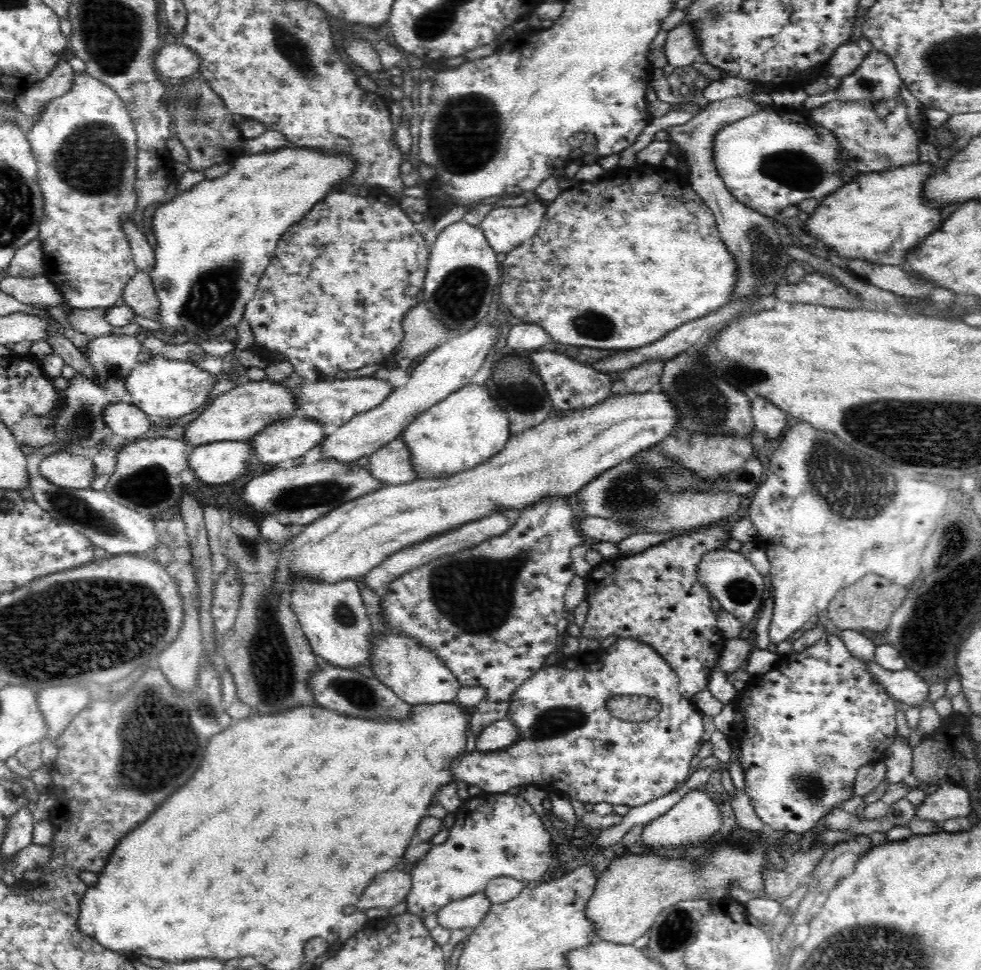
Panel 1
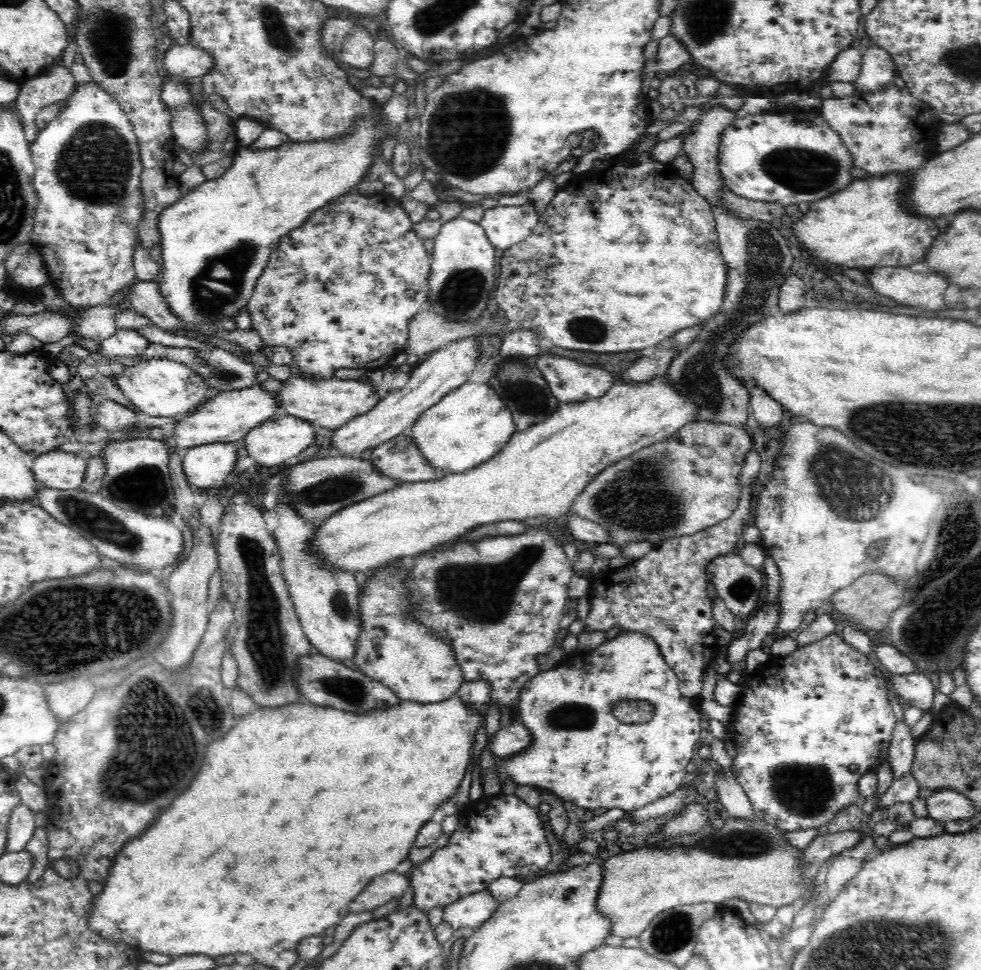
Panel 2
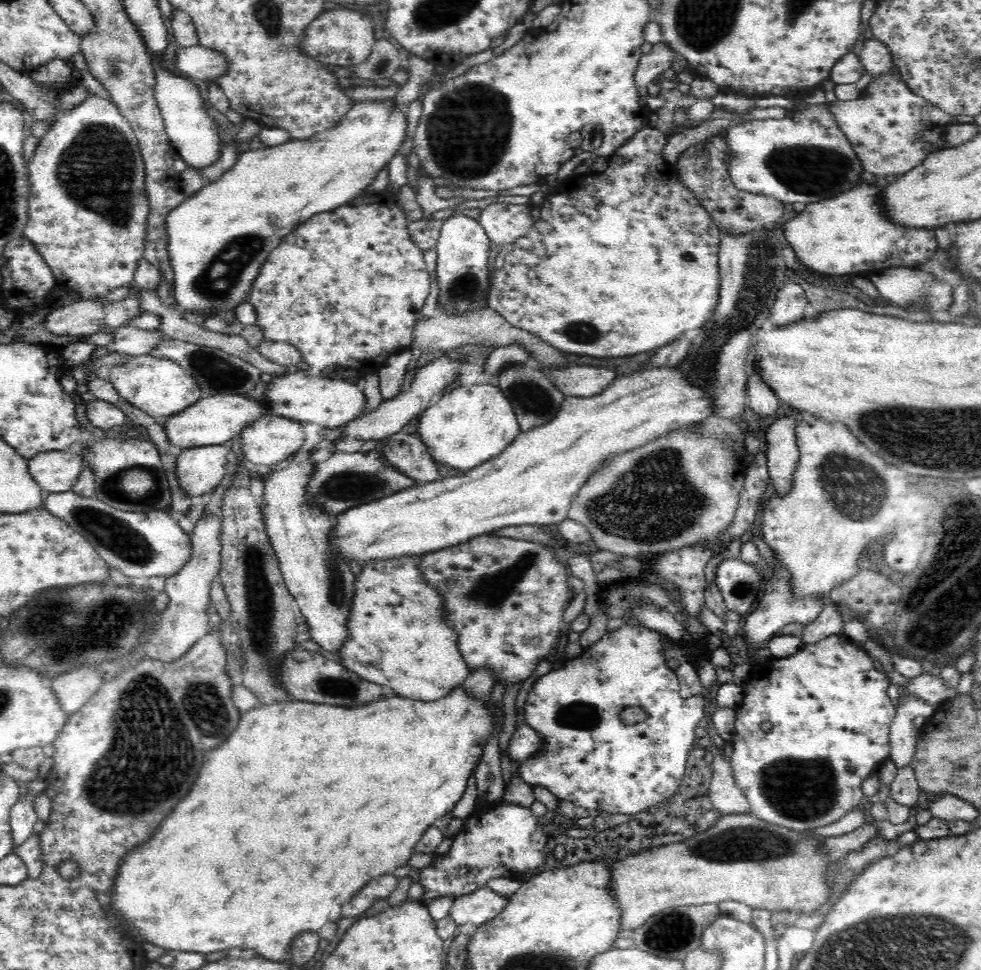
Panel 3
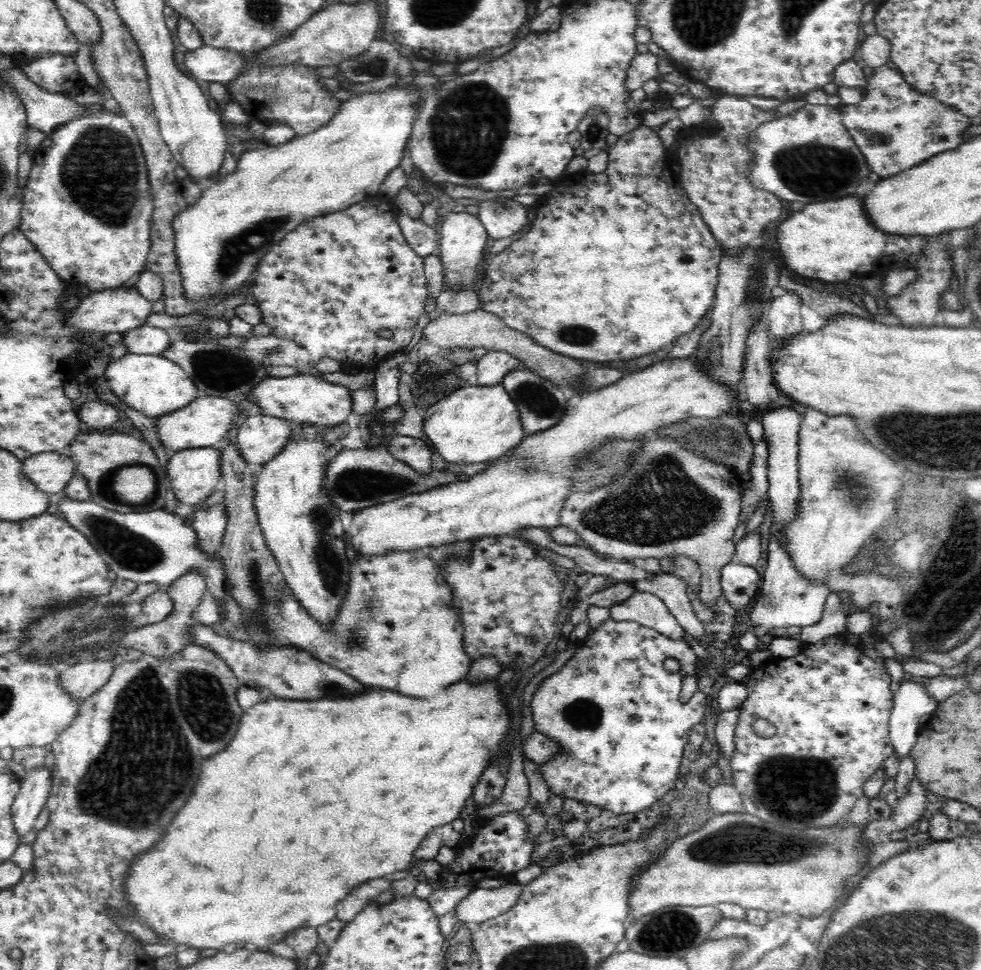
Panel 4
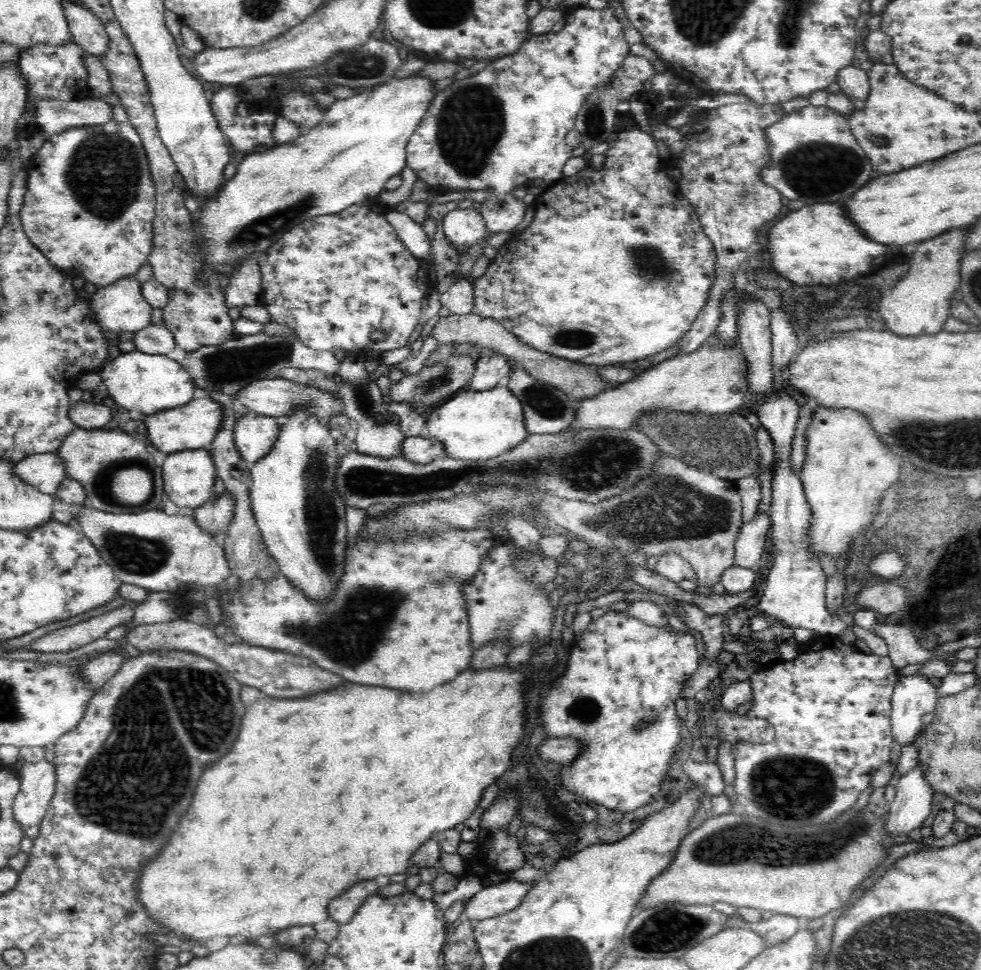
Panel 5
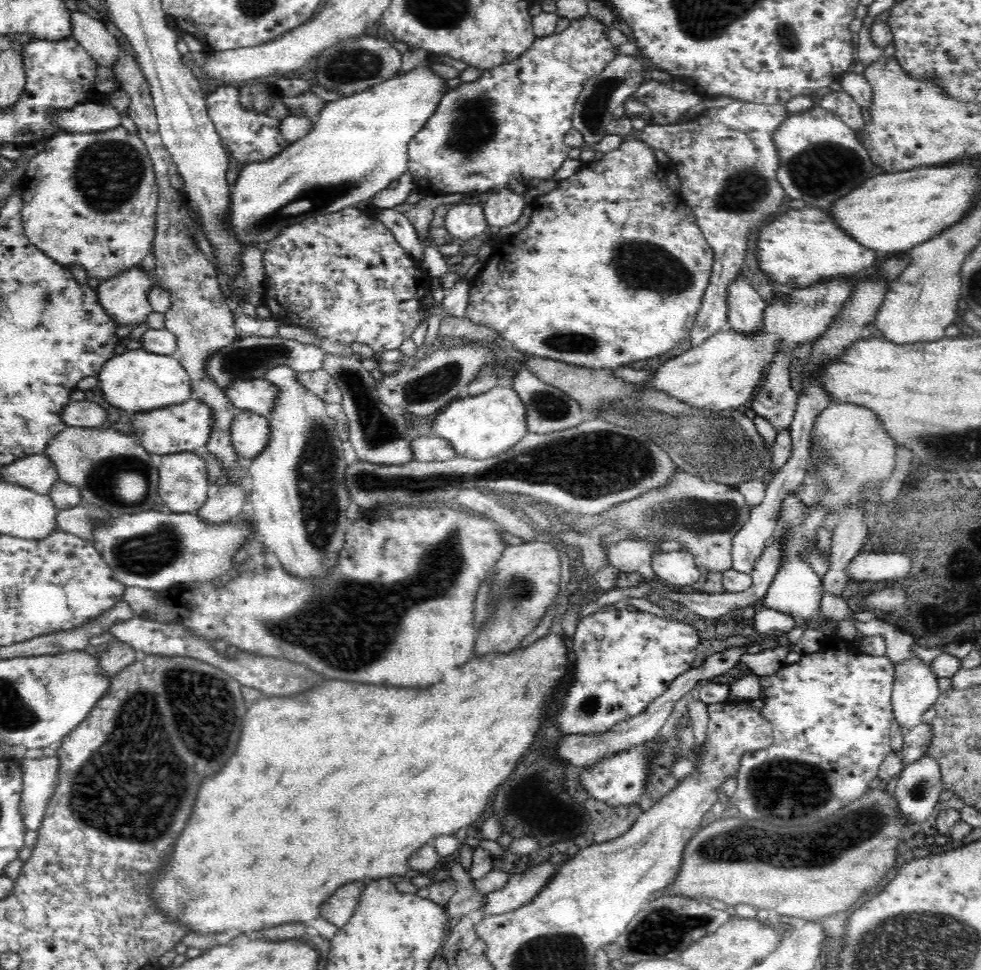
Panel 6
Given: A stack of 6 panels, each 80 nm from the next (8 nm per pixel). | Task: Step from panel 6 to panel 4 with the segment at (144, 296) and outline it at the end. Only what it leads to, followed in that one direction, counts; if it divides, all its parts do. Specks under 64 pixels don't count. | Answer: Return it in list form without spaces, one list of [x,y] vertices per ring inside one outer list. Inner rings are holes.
[[[134,286],[130,289],[110,288],[100,290],[88,295],[81,304],[67,312],[65,316],[66,327],[75,328],[77,332],[119,332],[123,333],[145,324],[145,320],[152,313],[152,303]]]

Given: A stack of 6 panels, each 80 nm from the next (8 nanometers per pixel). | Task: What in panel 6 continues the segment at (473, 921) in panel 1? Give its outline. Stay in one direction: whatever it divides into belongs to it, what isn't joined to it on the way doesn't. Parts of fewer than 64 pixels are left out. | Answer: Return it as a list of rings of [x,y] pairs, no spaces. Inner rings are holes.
[[[542,863],[520,874],[510,874],[510,880],[500,890],[487,892],[483,898],[483,907],[473,917],[490,916],[516,910],[526,904],[533,896],[548,884],[556,874],[557,867]]]

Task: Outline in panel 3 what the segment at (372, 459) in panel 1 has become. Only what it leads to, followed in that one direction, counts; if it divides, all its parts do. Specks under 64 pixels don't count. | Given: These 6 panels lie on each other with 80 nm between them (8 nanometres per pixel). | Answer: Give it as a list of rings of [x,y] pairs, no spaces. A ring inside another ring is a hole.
[[[402,430],[386,439],[381,456],[406,476],[420,483],[431,483],[442,478],[445,471],[434,462],[427,450],[428,447],[417,435]]]

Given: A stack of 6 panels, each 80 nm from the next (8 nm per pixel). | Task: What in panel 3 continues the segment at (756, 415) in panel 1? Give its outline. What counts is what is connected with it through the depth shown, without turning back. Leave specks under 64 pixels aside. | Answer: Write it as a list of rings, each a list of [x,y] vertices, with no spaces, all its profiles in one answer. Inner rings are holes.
[[[755,368],[746,382],[746,404],[762,418],[774,419],[776,410],[780,408],[780,398],[760,378]]]

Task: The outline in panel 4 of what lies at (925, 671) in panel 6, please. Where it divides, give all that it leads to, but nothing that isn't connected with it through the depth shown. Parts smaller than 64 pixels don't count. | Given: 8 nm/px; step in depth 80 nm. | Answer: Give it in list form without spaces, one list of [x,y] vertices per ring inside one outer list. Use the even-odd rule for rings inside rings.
[[[905,681],[899,684],[899,689],[893,693],[893,708],[889,721],[889,737],[899,760],[904,760],[911,753],[912,747],[916,744],[923,725],[918,721],[921,716],[931,716],[938,708],[939,702],[934,700],[924,690],[921,683]]]

